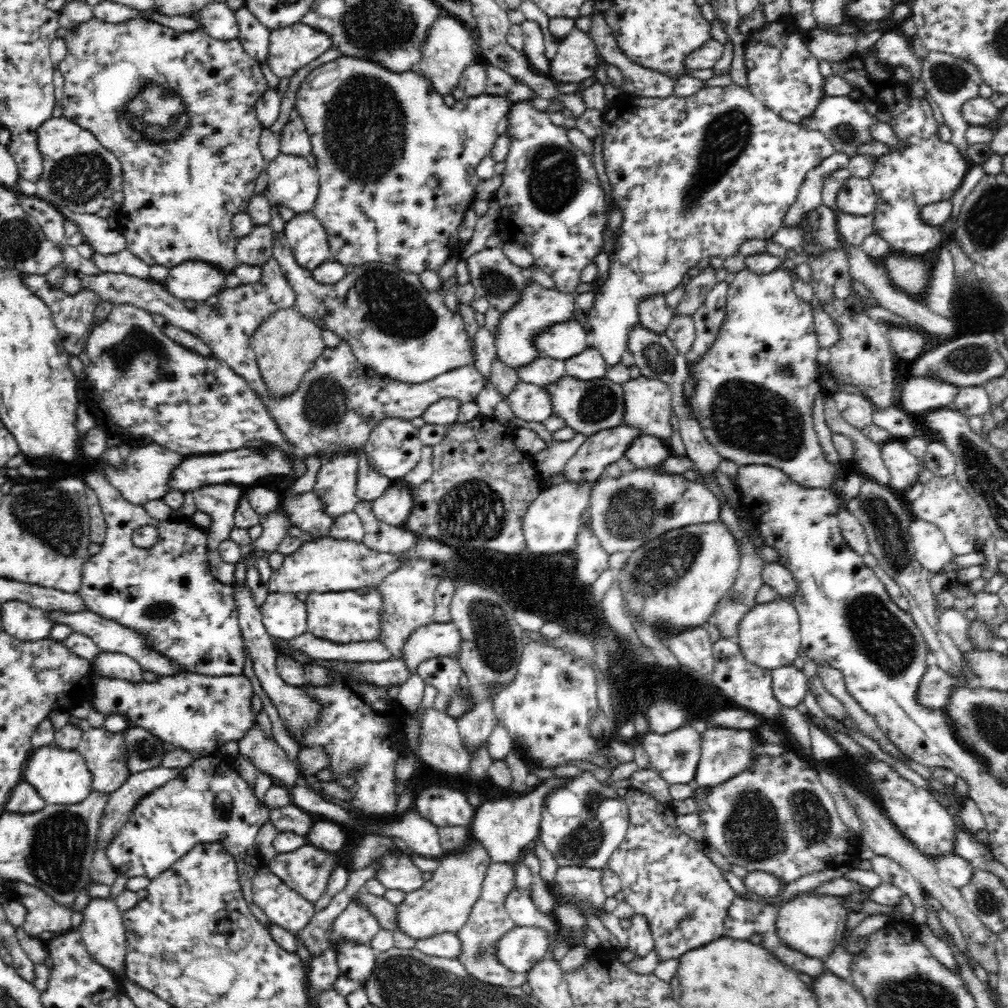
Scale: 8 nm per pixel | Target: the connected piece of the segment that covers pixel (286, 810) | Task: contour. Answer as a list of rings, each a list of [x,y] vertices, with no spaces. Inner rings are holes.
[[[294,803],[282,807],[271,807],[269,818],[279,832],[294,832],[305,837],[313,826],[310,813],[302,810]]]

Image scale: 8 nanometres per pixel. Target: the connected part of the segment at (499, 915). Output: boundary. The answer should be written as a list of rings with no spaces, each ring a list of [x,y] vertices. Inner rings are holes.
[[[539,828],[537,838],[522,850],[519,858],[514,863],[492,863],[488,867],[488,874],[484,878],[484,888],[482,888],[480,898],[474,903],[467,923],[457,932],[459,941],[462,943],[462,951],[464,951],[459,962],[466,967],[466,970],[476,980],[497,987],[521,987],[527,982],[526,974],[512,972],[500,964],[496,959],[495,944],[500,940],[500,936],[504,936],[508,930],[512,930],[517,925],[515,921],[511,920],[508,911],[505,909],[505,900],[514,890],[518,889],[516,869],[518,866],[524,866],[523,852],[528,850],[536,855],[536,846],[541,843],[540,834],[542,834],[542,831]]]

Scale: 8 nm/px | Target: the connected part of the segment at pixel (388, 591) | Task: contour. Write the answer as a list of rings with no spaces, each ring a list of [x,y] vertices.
[[[428,560],[406,561],[400,565],[400,568],[397,568],[394,572],[391,572],[390,575],[386,576],[379,584],[379,591],[383,596],[381,609],[382,619],[384,619],[379,641],[388,648],[394,658],[398,659],[398,661],[402,661],[406,666],[407,662],[405,662],[405,656],[403,656],[403,648],[406,641],[410,638],[412,633],[415,633],[417,628],[425,627],[435,622],[433,618],[435,614],[435,590],[441,577],[440,575],[438,576],[438,574],[432,573],[432,567],[434,565],[434,561]]]

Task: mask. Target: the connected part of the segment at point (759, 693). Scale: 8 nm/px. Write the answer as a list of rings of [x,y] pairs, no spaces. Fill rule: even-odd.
[[[720,639],[713,644],[714,670],[709,675],[713,684],[724,690],[734,706],[747,709],[761,718],[775,718],[781,712],[781,704],[776,700],[772,688],[771,669],[756,666],[746,660],[740,645],[733,639]]]

